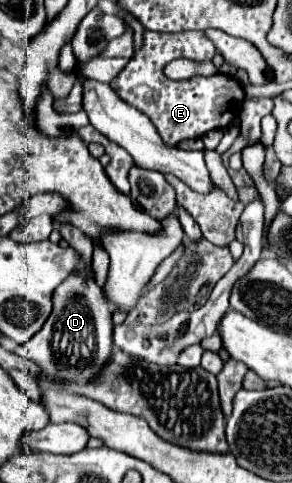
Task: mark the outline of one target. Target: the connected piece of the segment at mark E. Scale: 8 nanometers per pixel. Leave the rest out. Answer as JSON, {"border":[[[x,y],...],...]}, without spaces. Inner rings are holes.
{"border":[[[183,31],[183,33],[147,33],[143,47],[131,57],[127,67],[115,77],[111,87],[115,93],[141,113],[145,113],[165,145],[173,147],[181,139],[197,139],[203,137],[211,129],[225,129],[237,115],[237,109],[241,109],[243,101],[243,89],[241,85],[223,73],[215,73],[211,77],[195,75],[191,79],[171,81],[165,77],[163,69],[167,63],[175,59],[191,59],[197,63],[211,61],[215,55],[215,49],[207,37],[203,37],[201,31]],[[239,89],[239,101],[235,99]]]}

